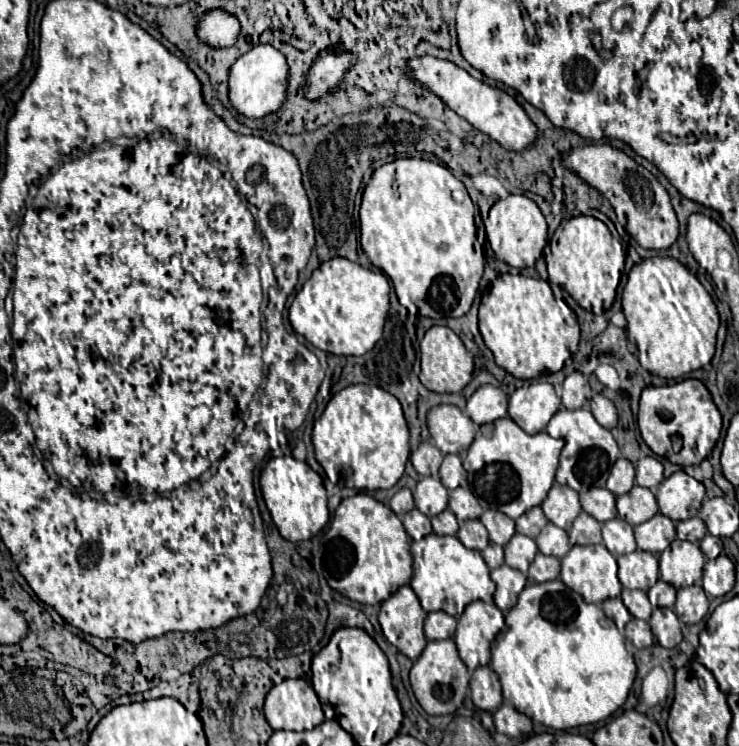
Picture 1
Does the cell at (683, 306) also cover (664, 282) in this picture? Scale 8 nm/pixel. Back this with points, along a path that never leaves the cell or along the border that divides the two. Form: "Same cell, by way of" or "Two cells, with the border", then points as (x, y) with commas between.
Same cell, by way of (672, 298)

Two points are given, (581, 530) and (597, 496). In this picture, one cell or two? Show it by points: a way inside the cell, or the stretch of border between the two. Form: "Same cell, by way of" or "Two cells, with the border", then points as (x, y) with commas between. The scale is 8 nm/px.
Two cells, with the border (583, 510), (586, 513), (588, 513), (588, 515), (594, 517), (594, 519), (596, 519), (596, 521), (599, 521), (601, 524)

